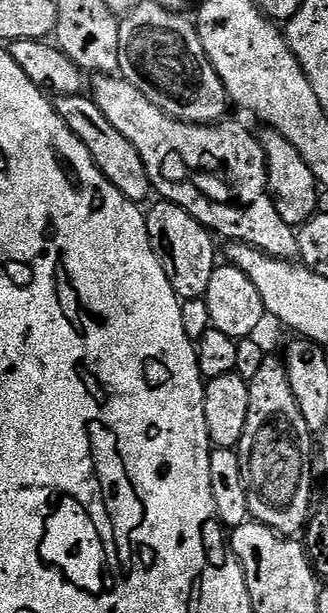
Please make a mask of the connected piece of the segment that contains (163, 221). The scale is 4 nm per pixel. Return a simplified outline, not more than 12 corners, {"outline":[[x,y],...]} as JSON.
{"outline":[[180,205],[145,212],[179,300],[203,298],[216,239]]}

